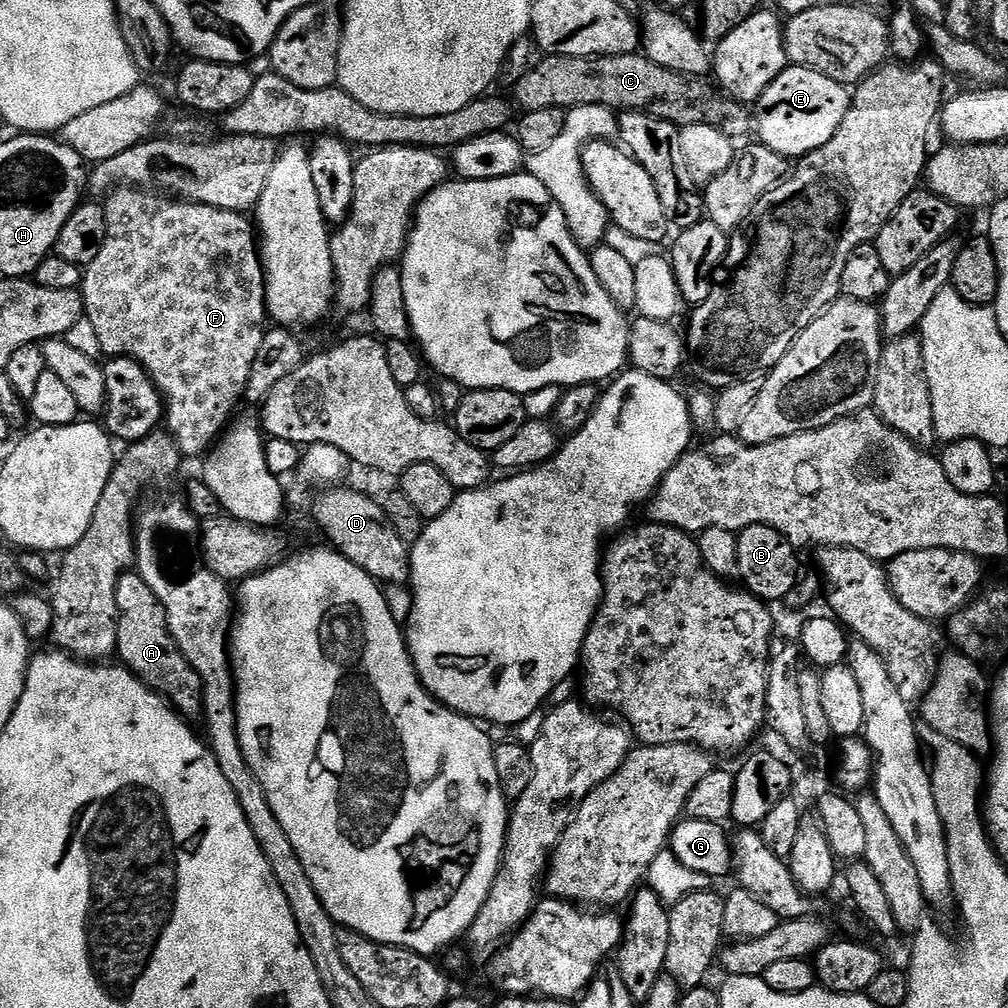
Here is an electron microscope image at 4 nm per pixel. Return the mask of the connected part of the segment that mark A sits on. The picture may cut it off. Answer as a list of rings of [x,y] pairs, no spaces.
[[[129,570],[120,577],[116,587],[116,650],[119,663],[134,673],[147,688],[164,697],[171,707],[185,718],[199,717],[204,710],[202,678],[186,662],[182,650],[174,642],[168,629],[166,610],[160,605],[158,594],[146,586],[143,575]]]

